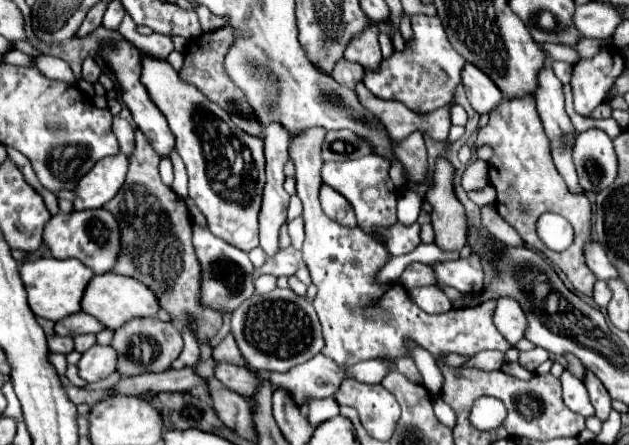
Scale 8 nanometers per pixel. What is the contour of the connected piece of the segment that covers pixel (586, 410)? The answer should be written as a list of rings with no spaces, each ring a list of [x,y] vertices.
[[[568,369],[562,373],[560,381],[562,381],[562,389],[564,389],[564,403],[572,411],[576,411],[576,413],[580,413],[584,417],[594,415],[594,407],[590,405],[588,391],[586,391],[584,383],[576,375],[572,375]]]

